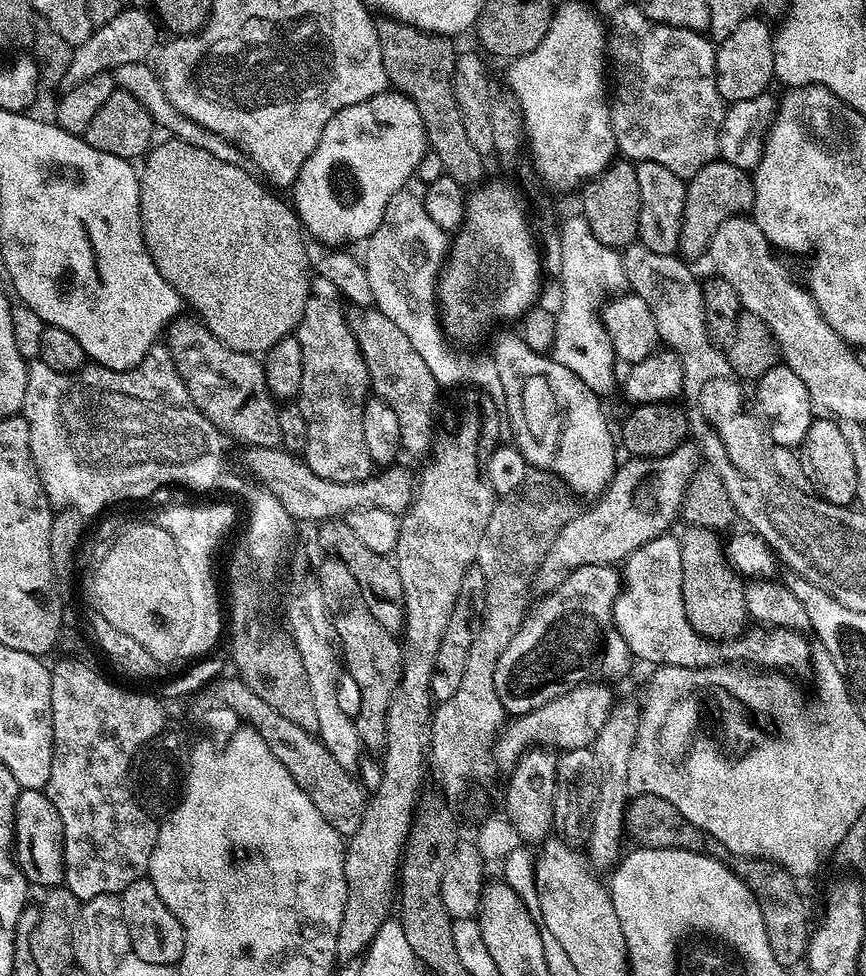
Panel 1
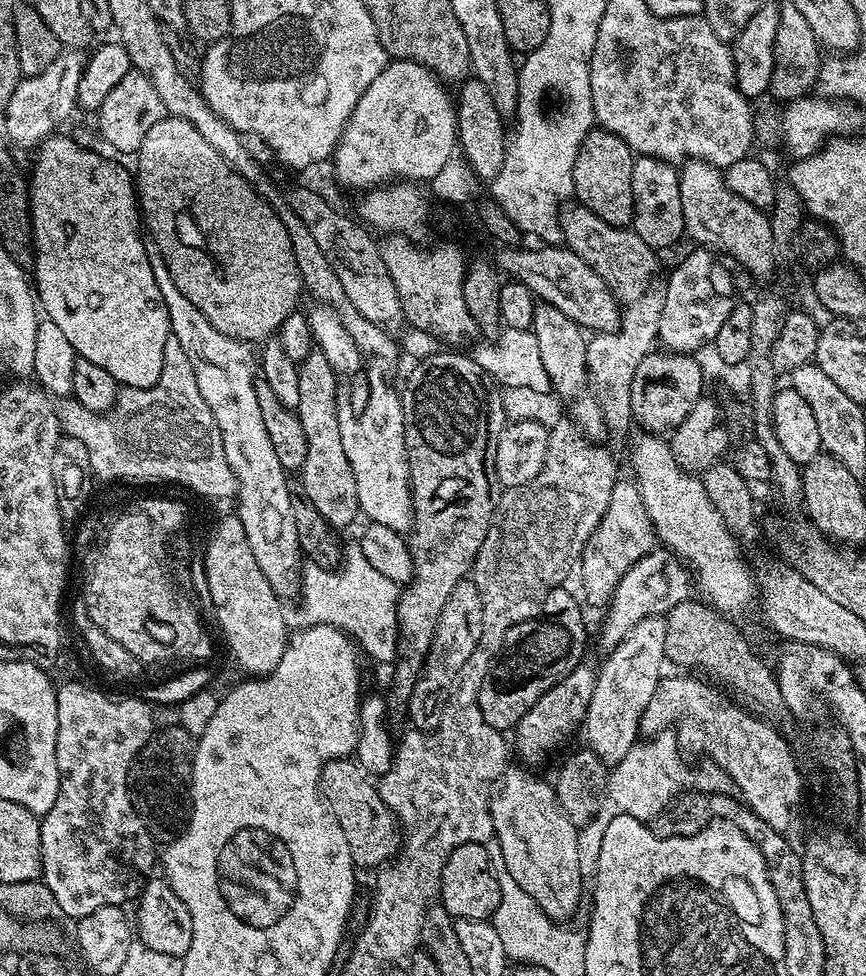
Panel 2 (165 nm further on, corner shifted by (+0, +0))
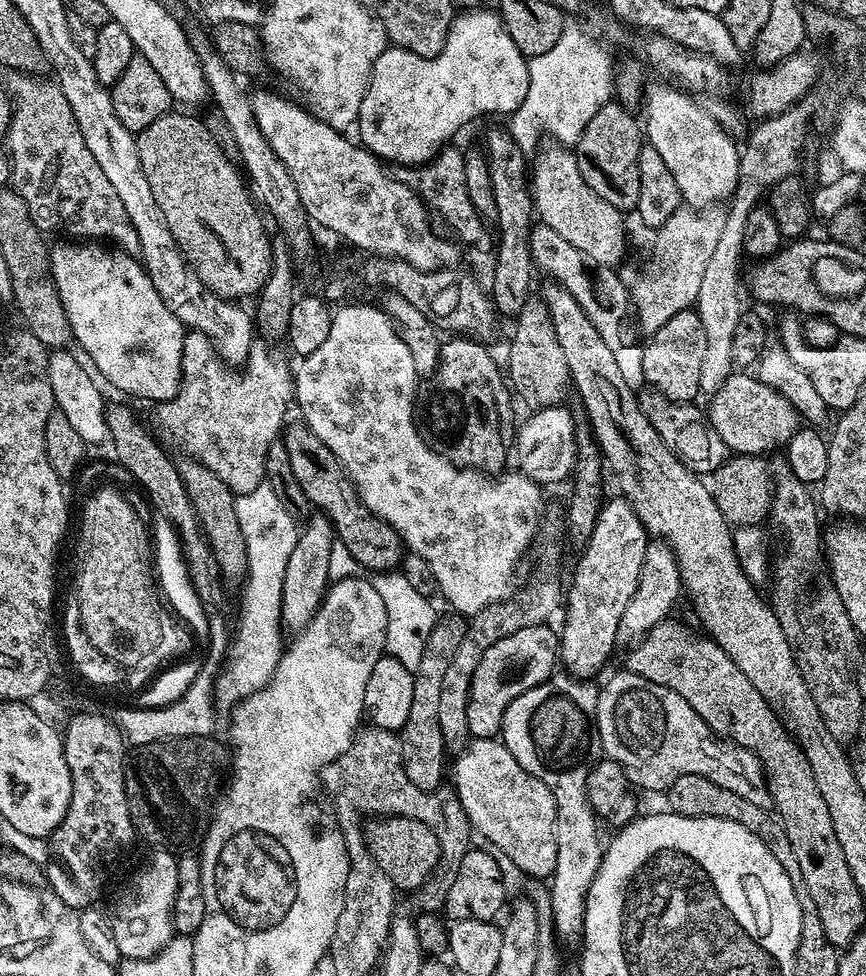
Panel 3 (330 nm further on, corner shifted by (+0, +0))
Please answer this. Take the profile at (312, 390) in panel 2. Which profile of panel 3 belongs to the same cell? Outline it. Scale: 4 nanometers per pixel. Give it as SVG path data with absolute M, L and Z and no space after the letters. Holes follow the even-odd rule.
M323 514L312 515L307 517L303 525L300 541L290 554L290 562L286 562L286 578L282 585L281 625L289 633L292 631L292 634L303 632L304 627L316 617L316 612L320 609L320 604L330 587L328 576L331 546L334 541L332 521Z

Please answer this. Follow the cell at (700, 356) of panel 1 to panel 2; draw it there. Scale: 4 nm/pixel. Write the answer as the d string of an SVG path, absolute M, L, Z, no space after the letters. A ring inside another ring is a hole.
M565 207L560 214L560 229L564 231L563 241L590 265L617 293L632 292L633 297L649 291L652 275L656 272L657 253L642 238L628 228L615 228L598 218L589 208Z

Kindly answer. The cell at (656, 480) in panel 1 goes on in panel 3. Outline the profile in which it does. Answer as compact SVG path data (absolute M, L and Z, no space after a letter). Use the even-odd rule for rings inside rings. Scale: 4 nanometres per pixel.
M744 370L733 371L732 375L726 378L726 382L721 386L721 388L714 393L707 401L708 408L706 407L706 415L708 418L709 425L712 431L717 432L718 435L722 438L722 442L726 442L729 453L739 454L741 456L764 456L765 454L771 453L773 450L771 448L776 448L779 446L787 445L788 439L797 432L802 426L802 417L799 412L796 411L794 406L790 406L790 402L786 402L786 398L782 398L779 394L776 393L770 386L766 386L762 381L757 380L755 375L749 374Z

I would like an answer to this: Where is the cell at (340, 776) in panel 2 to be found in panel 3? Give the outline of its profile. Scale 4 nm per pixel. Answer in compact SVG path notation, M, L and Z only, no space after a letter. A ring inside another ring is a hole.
M389 814L382 816L381 820L370 821L369 819L364 828L364 838L370 854L397 889L421 888L423 884L432 879L436 869L440 867L440 843L434 830L430 830L430 826L414 818Z

